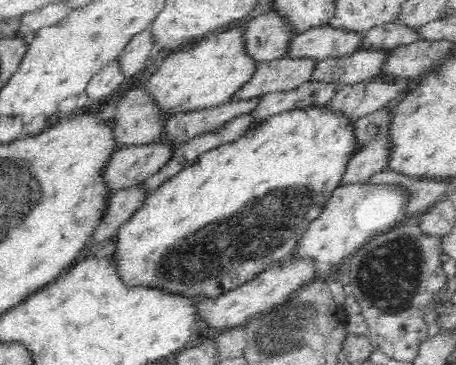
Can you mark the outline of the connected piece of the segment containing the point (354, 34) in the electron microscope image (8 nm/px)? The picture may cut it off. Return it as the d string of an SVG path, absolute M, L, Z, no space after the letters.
M329 22L317 27L310 27L295 35L288 46L291 56L314 56L318 60L337 54L355 52L364 43L364 30L335 27Z

